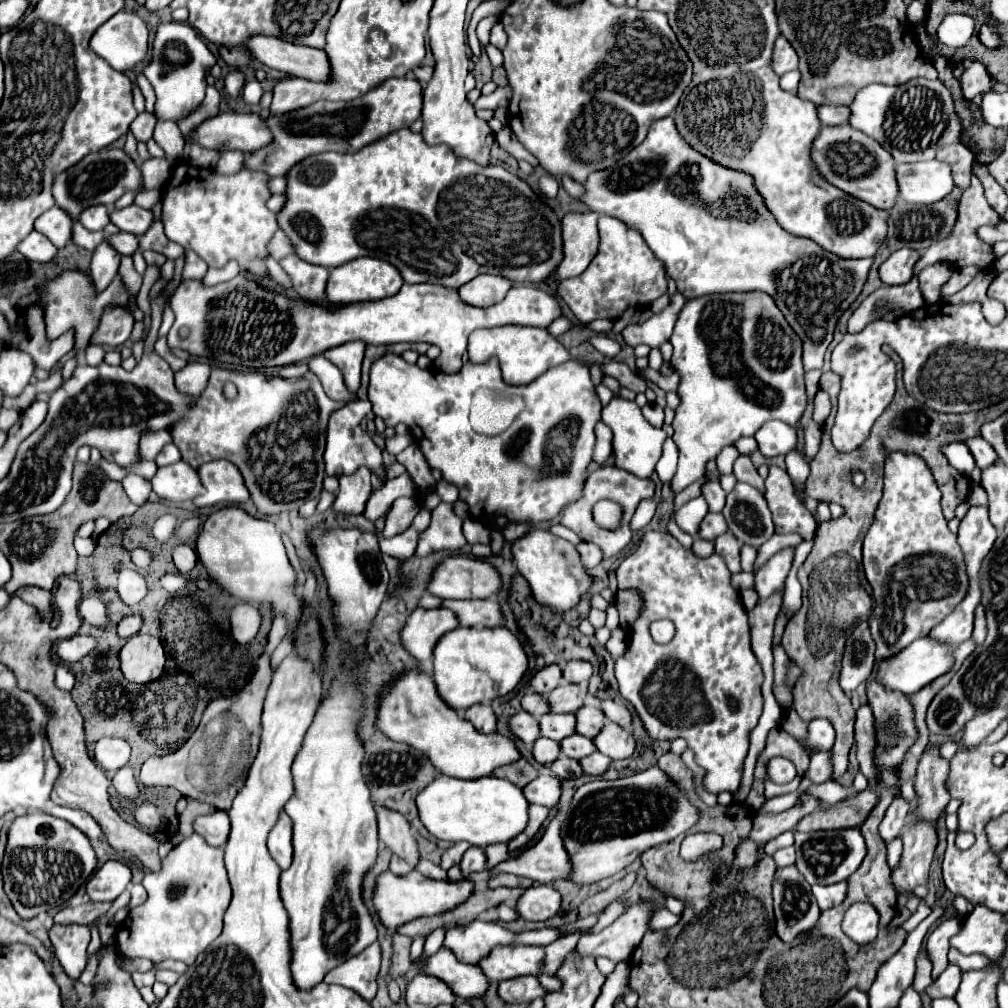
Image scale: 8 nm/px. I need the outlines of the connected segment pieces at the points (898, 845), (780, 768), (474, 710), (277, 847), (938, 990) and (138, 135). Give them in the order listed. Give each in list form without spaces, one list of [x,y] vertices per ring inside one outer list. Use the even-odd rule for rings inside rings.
[[[896,838],[888,844],[888,866],[890,866],[890,870],[900,866],[900,858],[902,858],[902,840]]]
[[[776,756],[768,760],[768,776],[774,784],[788,784],[796,776],[796,766],[792,760]]]
[[[474,704],[470,706],[464,716],[476,726],[476,730],[480,730],[482,734],[490,734],[496,730],[496,716],[492,712],[490,706],[484,706],[484,704]]]
[[[280,812],[276,826],[268,834],[268,850],[282,870],[290,866],[292,862],[292,820],[286,812]]]
[[[950,964],[950,966],[944,970],[944,974],[940,974],[940,976],[932,982],[932,986],[928,988],[928,996],[930,996],[930,998],[954,998],[960,982],[962,982],[962,970]]]
[[[142,112],[134,118],[134,122],[130,124],[130,132],[134,134],[134,138],[138,142],[148,142],[152,138],[152,130],[154,130],[154,124],[156,124],[156,116],[154,114],[148,114],[148,112]]]

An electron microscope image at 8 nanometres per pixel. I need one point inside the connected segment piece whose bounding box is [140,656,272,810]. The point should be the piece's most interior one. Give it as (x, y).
(217, 757)

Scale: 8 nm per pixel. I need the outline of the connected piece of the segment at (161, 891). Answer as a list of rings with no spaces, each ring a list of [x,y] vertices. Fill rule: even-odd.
[[[198,834],[174,846],[162,860],[162,870],[144,876],[142,884],[148,892],[148,900],[132,908],[128,918],[120,924],[116,932],[116,948],[120,954],[148,958],[154,964],[162,960],[180,960],[190,966],[196,956],[220,936],[222,918],[232,900],[222,854],[222,848],[206,844]]]

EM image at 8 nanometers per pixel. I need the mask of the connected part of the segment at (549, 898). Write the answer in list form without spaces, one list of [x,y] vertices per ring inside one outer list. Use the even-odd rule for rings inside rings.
[[[530,886],[516,902],[516,912],[524,920],[548,920],[560,910],[560,894],[548,886]]]

